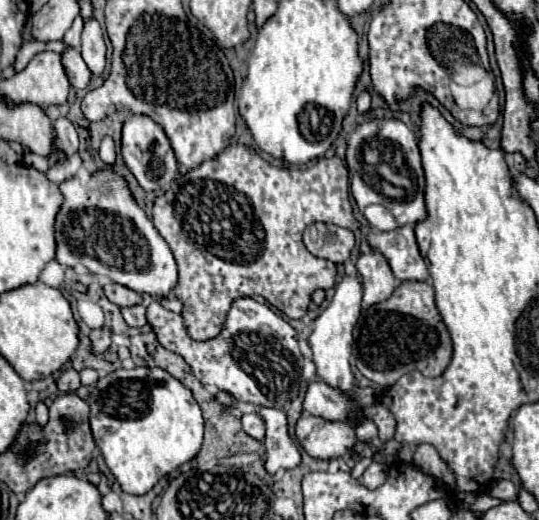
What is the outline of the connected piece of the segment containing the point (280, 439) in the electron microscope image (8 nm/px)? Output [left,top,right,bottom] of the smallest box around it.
[259,408,301,474]

